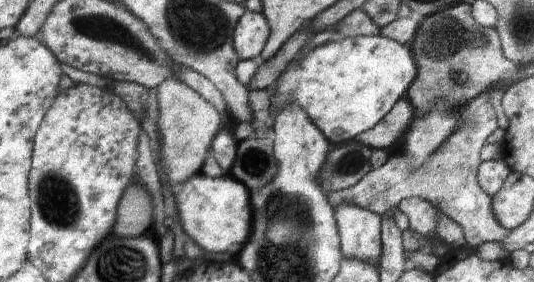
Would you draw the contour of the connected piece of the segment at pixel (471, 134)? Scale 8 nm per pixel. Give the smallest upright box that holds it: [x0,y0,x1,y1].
[330,93,510,250]

